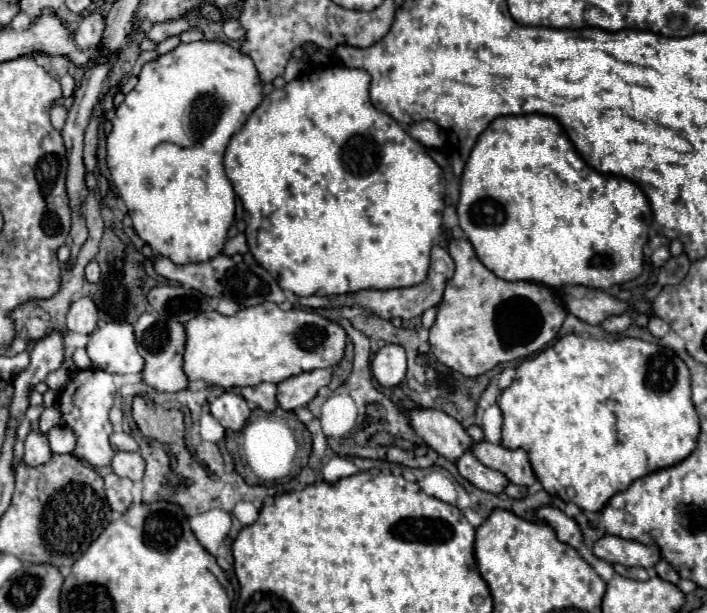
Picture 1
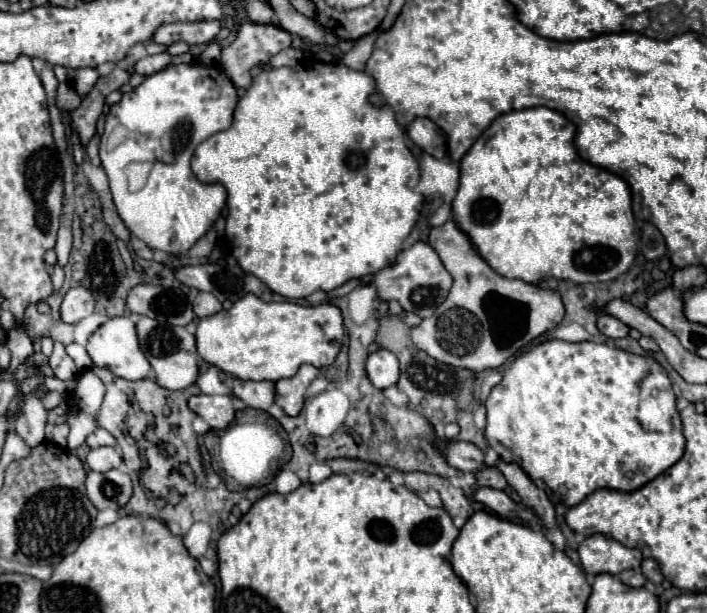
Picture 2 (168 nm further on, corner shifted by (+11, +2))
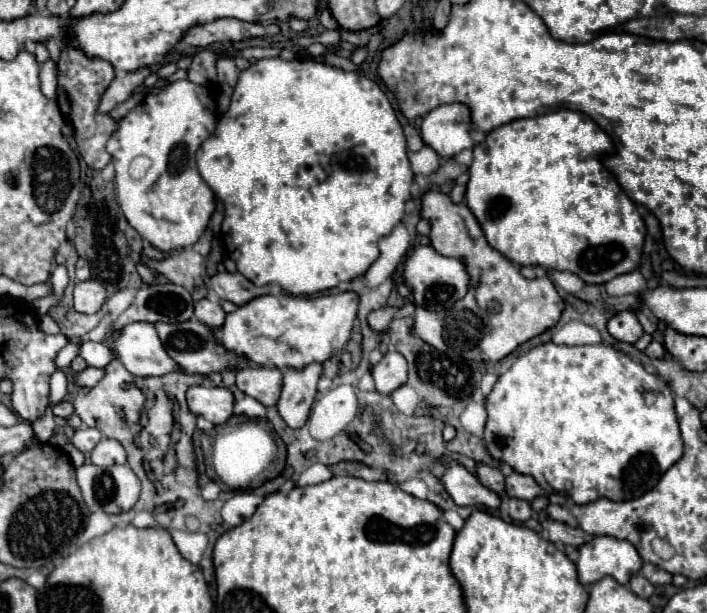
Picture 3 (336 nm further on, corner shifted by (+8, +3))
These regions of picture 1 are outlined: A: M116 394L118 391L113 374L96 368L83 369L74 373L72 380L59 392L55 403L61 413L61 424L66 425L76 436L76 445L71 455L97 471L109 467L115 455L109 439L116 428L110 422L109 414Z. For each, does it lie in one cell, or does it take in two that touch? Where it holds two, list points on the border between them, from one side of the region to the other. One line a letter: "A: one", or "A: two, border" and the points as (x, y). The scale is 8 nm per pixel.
A: one

